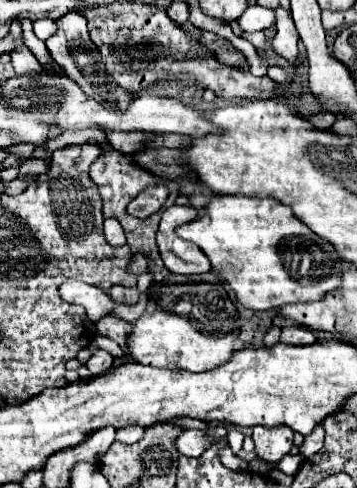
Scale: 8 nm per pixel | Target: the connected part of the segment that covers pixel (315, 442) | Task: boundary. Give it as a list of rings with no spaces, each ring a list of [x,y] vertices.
[[[318,425],[310,435],[304,437],[304,443],[300,445],[300,455],[310,457],[310,455],[318,453],[322,449],[322,441],[324,441],[324,429],[322,429],[322,425]]]

